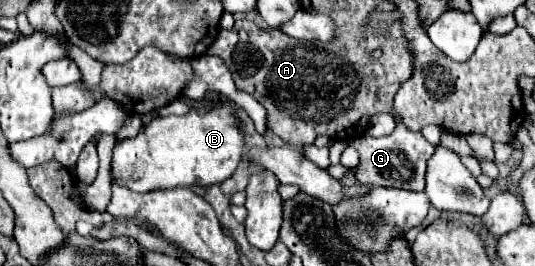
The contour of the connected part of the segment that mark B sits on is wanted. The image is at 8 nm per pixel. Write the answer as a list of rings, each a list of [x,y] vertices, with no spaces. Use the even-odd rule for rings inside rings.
[[[220,99],[212,107],[202,109],[190,109],[186,115],[168,115],[168,117],[156,117],[148,125],[142,127],[142,131],[132,137],[124,139],[114,147],[112,155],[112,177],[116,183],[130,187],[132,191],[146,193],[154,189],[170,189],[180,185],[214,185],[228,179],[236,167],[242,161],[242,153],[246,147],[246,133],[244,133],[244,121],[238,117],[236,107],[228,99]]]

